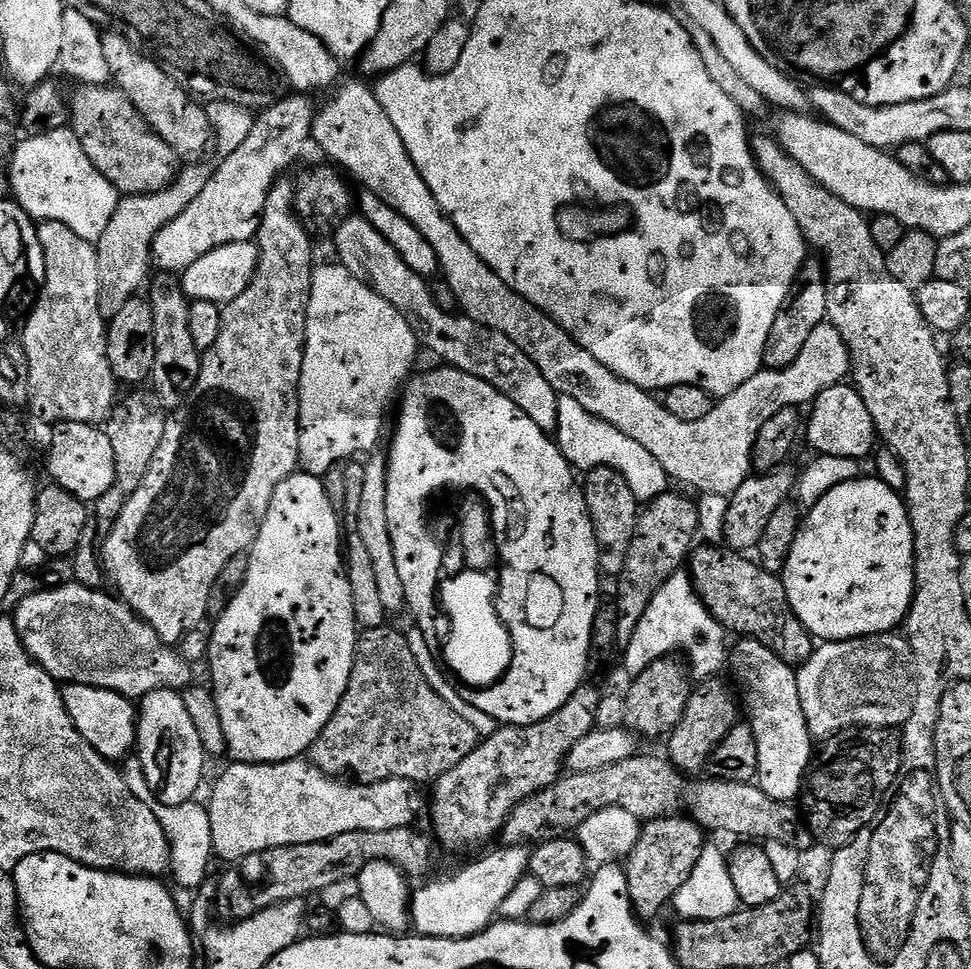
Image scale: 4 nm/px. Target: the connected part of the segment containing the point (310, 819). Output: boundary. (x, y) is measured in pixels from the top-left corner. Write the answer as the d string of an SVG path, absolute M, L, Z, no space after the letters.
M297 758L295 760L283 760L280 764L237 764L229 763L229 768L220 776L220 781L216 784L216 789L212 792L212 801L207 801L206 807L210 814L210 824L212 830L212 851L217 857L220 856L224 862L235 862L241 860L243 856L249 856L255 852L261 852L267 848L277 848L278 846L294 846L295 844L305 844L306 842L322 842L334 838L338 834L350 834L354 830L398 830L399 828L413 827L420 816L420 811L425 811L426 800L420 797L421 789L413 784L411 780L383 780L377 784L361 784L359 782L349 782L344 778L329 776L327 772L313 766L307 759Z

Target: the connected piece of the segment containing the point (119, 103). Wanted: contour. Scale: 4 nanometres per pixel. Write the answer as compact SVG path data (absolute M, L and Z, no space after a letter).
M80 84L70 100L70 127L75 132L86 158L124 196L148 195L166 190L176 182L178 157L138 114L125 92L115 86Z

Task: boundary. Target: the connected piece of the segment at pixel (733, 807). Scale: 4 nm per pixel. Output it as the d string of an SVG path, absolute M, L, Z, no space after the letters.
M637 754L626 758L626 762L602 766L602 770L561 775L551 788L526 798L510 814L504 824L503 843L520 846L528 842L524 840L559 840L579 830L588 816L607 808L621 808L630 810L630 814L642 822L683 810L708 834L729 832L732 836L746 836L742 838L752 842L777 840L801 850L807 850L814 844L813 834L799 807L770 798L752 782L743 784L733 780L689 778L672 765L671 760L660 756Z

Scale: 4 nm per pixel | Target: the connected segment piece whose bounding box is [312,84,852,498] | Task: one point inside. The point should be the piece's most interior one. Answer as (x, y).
(714, 455)

